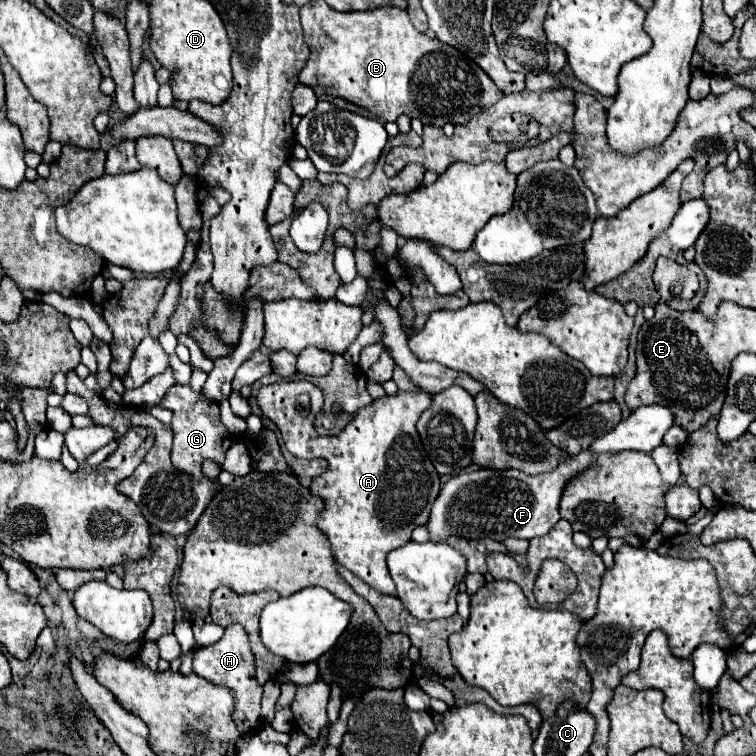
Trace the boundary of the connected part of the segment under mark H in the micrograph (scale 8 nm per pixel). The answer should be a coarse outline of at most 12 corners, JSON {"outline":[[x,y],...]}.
{"outline":[[241,624],[193,650],[193,672],[235,694],[241,734],[261,726],[263,686]]}

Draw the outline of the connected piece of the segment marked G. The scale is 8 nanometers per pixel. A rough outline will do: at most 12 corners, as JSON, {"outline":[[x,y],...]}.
{"outline":[[173,386],[161,406],[173,412],[173,466],[203,480],[231,446],[219,404]]}

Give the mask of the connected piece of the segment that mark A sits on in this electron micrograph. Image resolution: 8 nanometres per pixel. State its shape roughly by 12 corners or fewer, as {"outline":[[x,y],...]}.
{"outline":[[399,390],[317,436],[297,396],[257,404],[311,482],[335,560],[395,596],[387,554],[427,524],[439,496],[415,428],[433,394]]}

